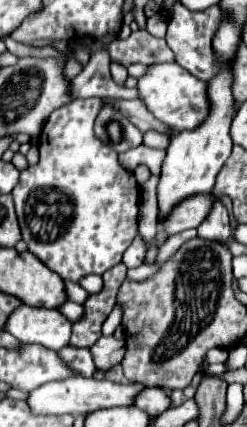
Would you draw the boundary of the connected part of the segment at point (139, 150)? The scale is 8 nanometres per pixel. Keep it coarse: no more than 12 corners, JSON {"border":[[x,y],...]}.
{"border":[[137,146],[119,154],[123,166],[147,164],[159,176],[165,150]]}

